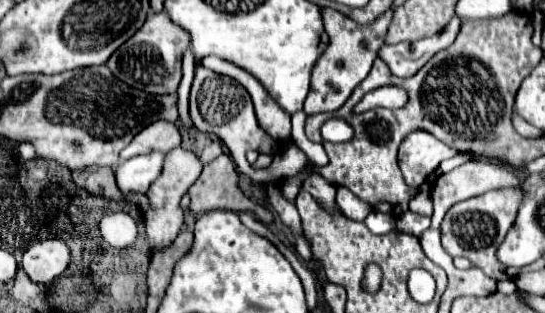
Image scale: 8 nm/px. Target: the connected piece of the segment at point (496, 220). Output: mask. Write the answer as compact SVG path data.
M502 187L502 189L492 189L452 205L440 225L442 247L452 257L470 259L474 267L482 269L490 279L498 281L498 271L504 271L506 267L500 261L496 261L496 249L506 237L510 225L514 223L520 203L522 203L520 187Z

